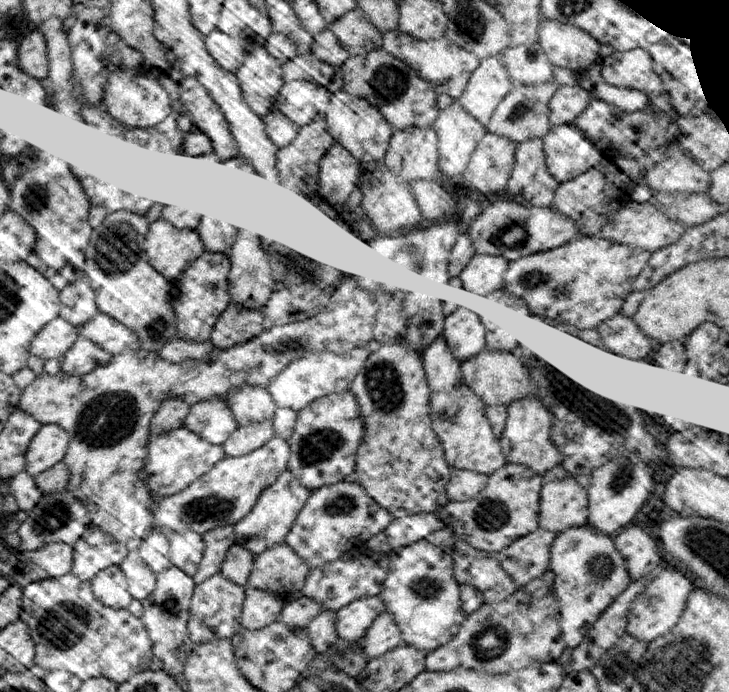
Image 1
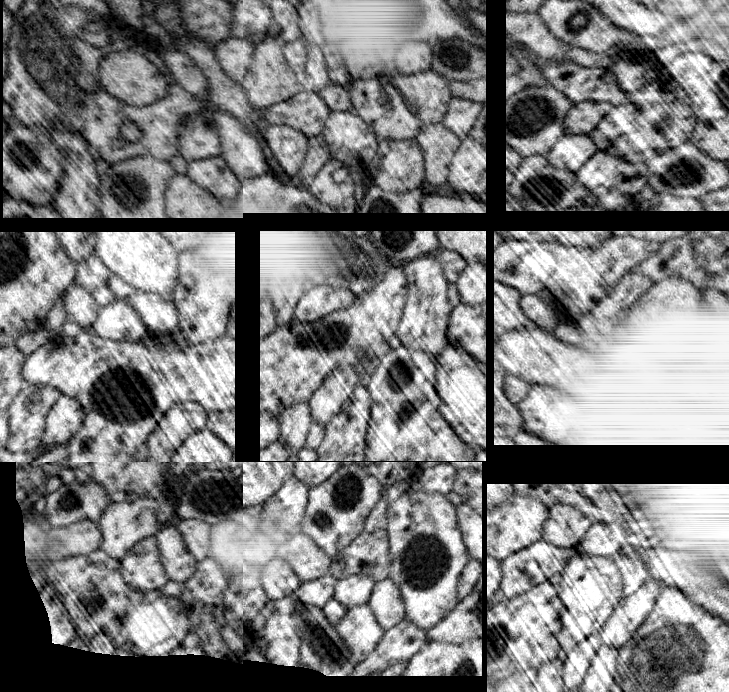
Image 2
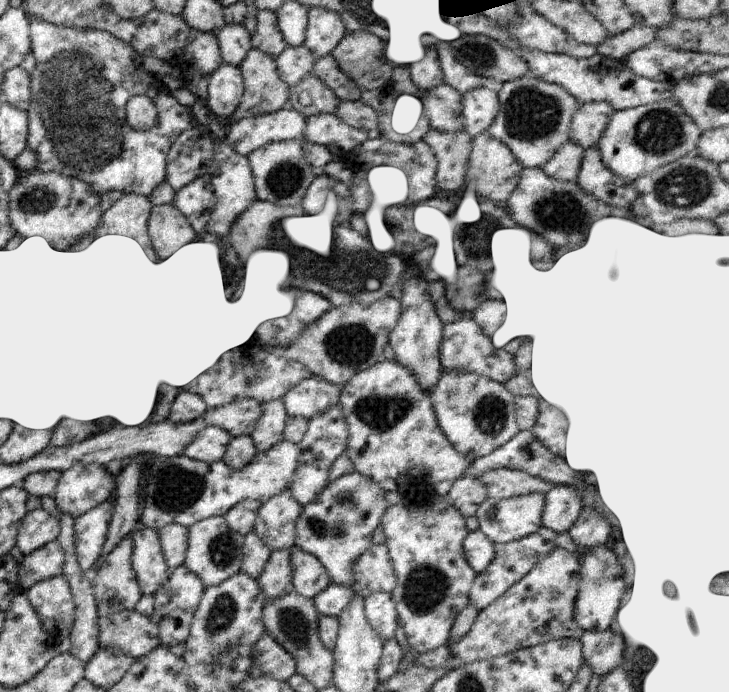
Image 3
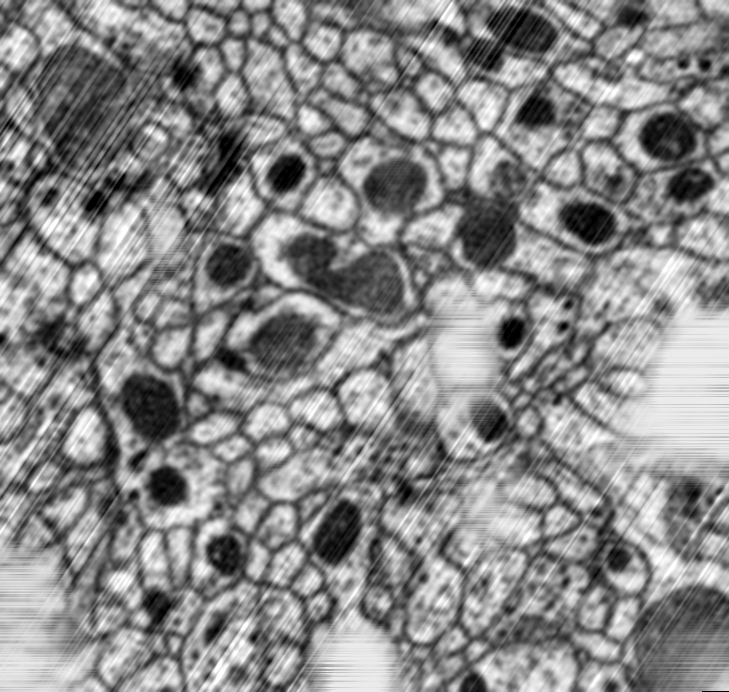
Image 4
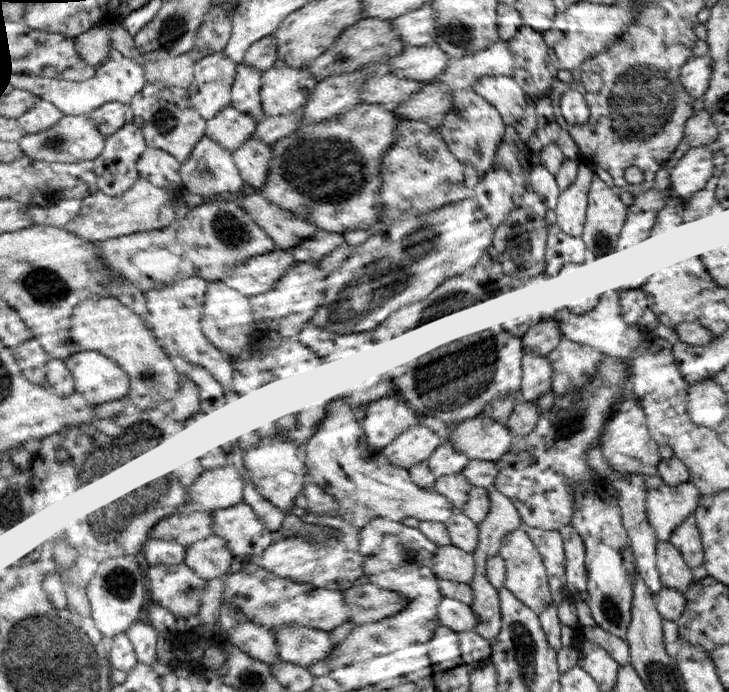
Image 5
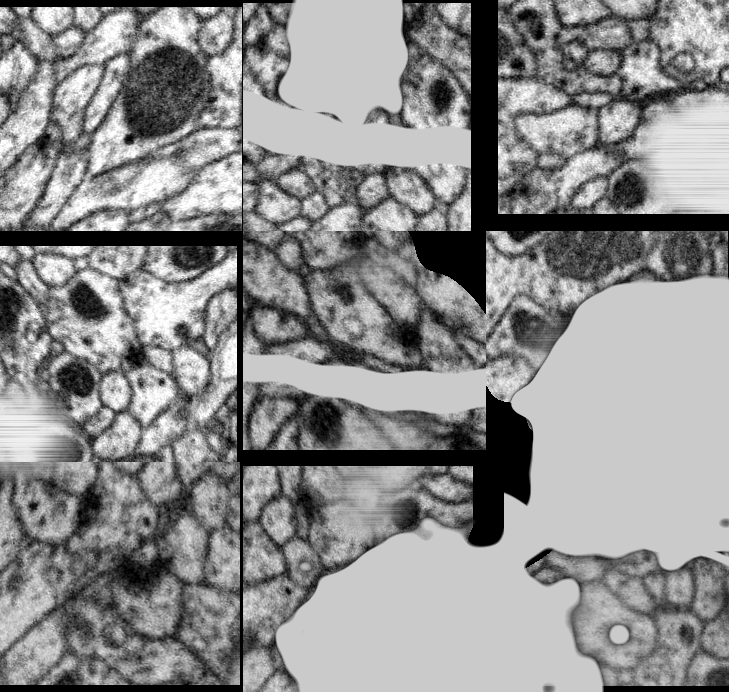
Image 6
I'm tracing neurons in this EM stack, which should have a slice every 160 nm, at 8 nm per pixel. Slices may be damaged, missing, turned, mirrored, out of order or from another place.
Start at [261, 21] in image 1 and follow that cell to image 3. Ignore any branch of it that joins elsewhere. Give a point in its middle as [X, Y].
[235, 41]

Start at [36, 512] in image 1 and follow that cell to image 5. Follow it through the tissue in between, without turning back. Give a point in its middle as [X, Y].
[685, 539]

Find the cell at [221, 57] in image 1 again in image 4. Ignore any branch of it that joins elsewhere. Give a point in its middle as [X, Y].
[233, 99]

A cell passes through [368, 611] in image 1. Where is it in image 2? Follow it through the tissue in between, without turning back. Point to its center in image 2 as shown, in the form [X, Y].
[353, 590]

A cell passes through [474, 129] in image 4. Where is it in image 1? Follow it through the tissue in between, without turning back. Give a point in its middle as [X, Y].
[448, 67]

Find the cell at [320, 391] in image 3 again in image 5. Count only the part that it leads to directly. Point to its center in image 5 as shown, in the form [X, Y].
[417, 445]

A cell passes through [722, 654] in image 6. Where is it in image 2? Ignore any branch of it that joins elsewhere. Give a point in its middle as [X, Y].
[279, 580]

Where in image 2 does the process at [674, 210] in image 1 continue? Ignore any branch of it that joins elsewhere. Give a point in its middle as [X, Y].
[720, 204]

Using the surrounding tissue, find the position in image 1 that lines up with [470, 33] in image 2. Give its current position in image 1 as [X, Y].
[494, 7]

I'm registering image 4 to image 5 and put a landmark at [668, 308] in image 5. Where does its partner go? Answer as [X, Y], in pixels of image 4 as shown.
[54, 304]

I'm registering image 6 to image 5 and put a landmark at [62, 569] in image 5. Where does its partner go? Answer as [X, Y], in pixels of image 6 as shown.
[510, 278]

